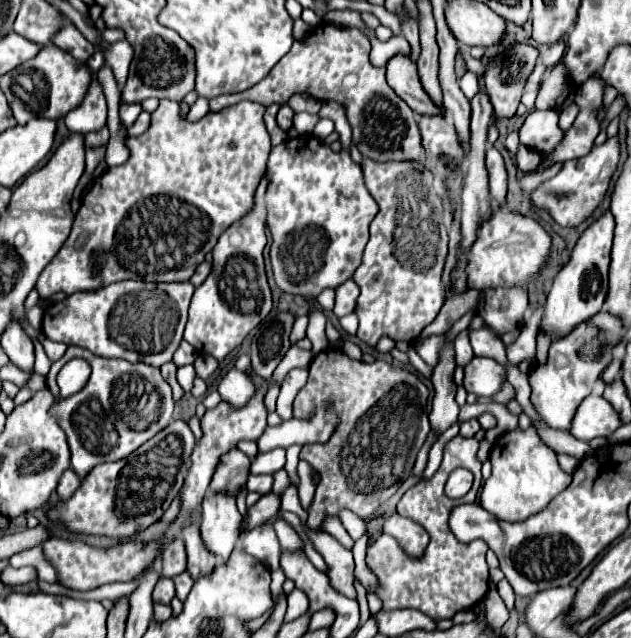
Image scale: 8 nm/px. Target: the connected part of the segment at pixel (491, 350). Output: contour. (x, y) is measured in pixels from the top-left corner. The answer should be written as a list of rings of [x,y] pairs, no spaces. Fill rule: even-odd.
[[[470,329],[468,335],[470,335],[470,343],[472,343],[472,349],[474,349],[476,355],[492,357],[498,363],[506,361],[504,343],[502,343],[502,339],[498,335],[494,335],[488,329]]]

